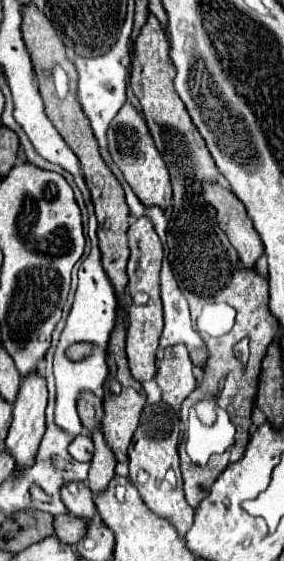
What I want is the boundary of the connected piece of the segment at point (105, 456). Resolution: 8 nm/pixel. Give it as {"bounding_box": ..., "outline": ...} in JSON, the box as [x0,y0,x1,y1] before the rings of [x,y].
{"bounding_box":[88,427,116,493],"outline":[[[94,427],[90,431],[90,435],[94,441],[94,457],[92,457],[90,471],[88,471],[88,487],[96,493],[96,491],[102,491],[104,487],[108,487],[108,483],[114,475],[116,457],[112,453],[112,449],[106,445],[100,427]]]}

